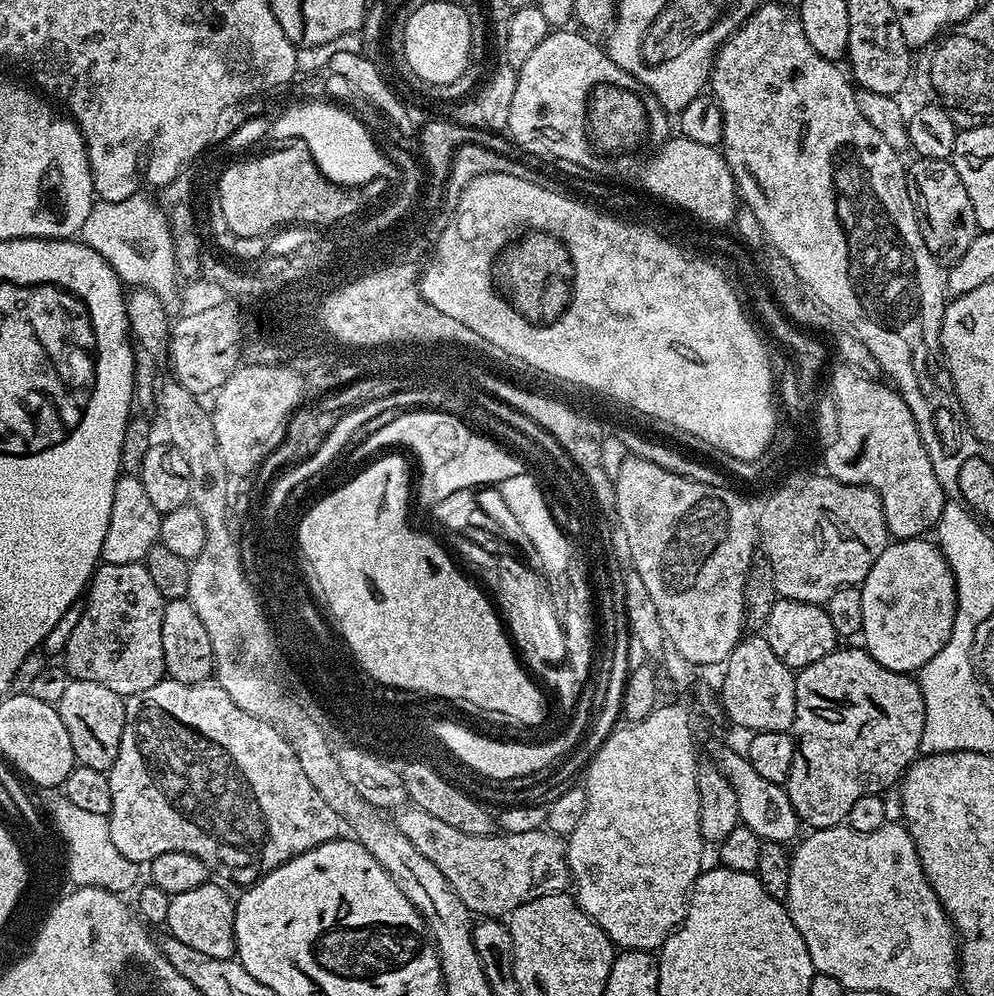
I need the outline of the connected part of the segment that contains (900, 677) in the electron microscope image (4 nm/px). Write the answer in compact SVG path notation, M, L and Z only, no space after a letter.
M860 646L837 647L835 652L826 654L826 658L818 658L818 662L799 669L795 678L796 717L790 732L796 742L796 753L786 785L788 797L801 825L812 830L835 828L847 821L850 806L854 806L858 798L887 793L921 755L922 690L909 673L882 666Z

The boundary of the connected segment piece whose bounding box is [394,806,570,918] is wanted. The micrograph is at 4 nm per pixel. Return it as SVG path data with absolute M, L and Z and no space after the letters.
M415 806L401 807L395 813L394 823L399 832L406 834L406 838L410 838L410 846L414 846L418 854L430 858L430 862L434 862L434 866L442 870L442 878L450 882L454 894L458 894L458 898L462 898L468 911L477 917L504 918L517 906L530 902L534 898L569 891L570 873L565 841L544 828L526 830L526 834L510 834L509 832L490 836L462 834L462 830L454 830L454 826L441 822L440 819L434 818L434 814L426 814L426 810Z

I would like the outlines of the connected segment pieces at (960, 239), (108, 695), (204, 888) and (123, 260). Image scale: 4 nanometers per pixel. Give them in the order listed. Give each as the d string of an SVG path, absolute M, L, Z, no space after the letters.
M916 158L913 161L907 165L906 175L910 206L914 206L914 218L918 222L922 242L926 242L926 250L930 250L935 260L951 266L966 254L966 250L970 250L970 242L974 242L978 234L966 186L962 186L962 178L958 178L958 170L954 170L951 160Z
M69 679L66 691L58 701L56 709L70 734L70 746L81 768L109 772L118 758L118 746L122 746L122 730L126 726L125 697L114 694L114 690L102 686L102 682L86 682Z
M209 882L194 890L186 890L186 894L171 897L166 928L171 936L186 942L186 946L194 946L194 950L199 950L201 954L210 954L210 958L231 960L236 956L236 906L234 896L223 888L223 883L220 884Z
M145 194L122 198L122 202L97 199L86 222L82 222L79 239L90 250L98 250L106 262L128 286L148 288L165 305L176 296L178 275L174 258L174 238L168 225L168 214L155 199Z

